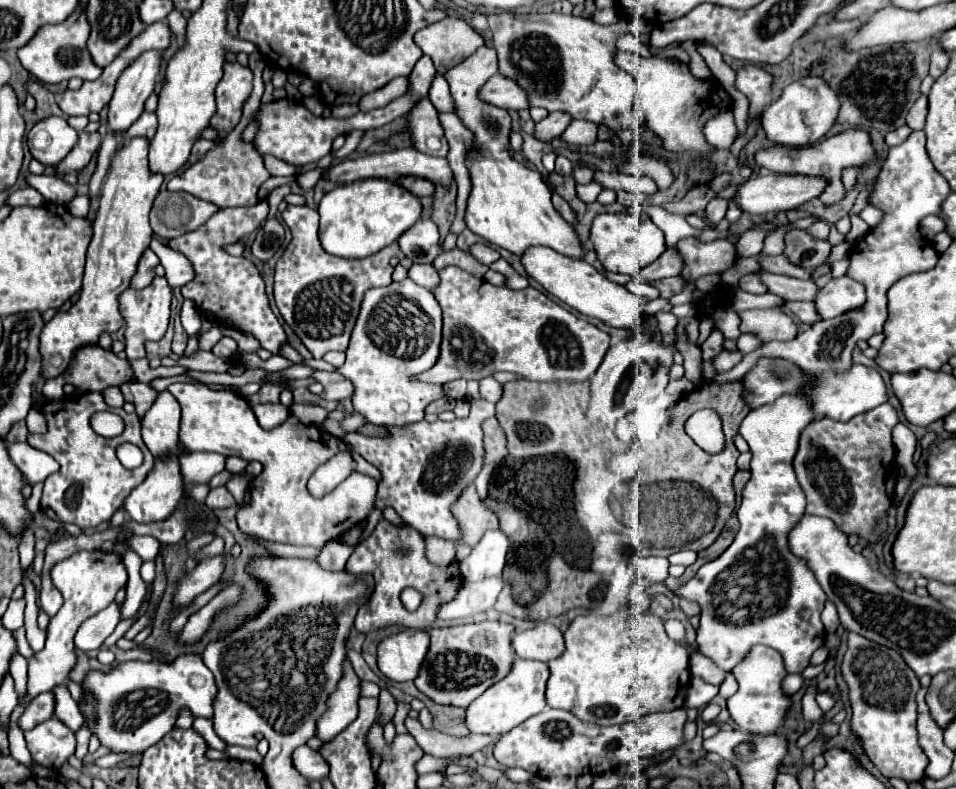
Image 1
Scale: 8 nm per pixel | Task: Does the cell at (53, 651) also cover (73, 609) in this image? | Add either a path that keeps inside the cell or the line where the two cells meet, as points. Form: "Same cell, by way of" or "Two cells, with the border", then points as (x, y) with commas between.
Same cell, by way of (57, 629)

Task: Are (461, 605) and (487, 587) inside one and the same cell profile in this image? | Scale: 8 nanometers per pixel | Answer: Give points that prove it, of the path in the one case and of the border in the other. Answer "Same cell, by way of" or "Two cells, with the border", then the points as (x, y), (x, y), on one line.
Same cell, by way of (463, 599)

